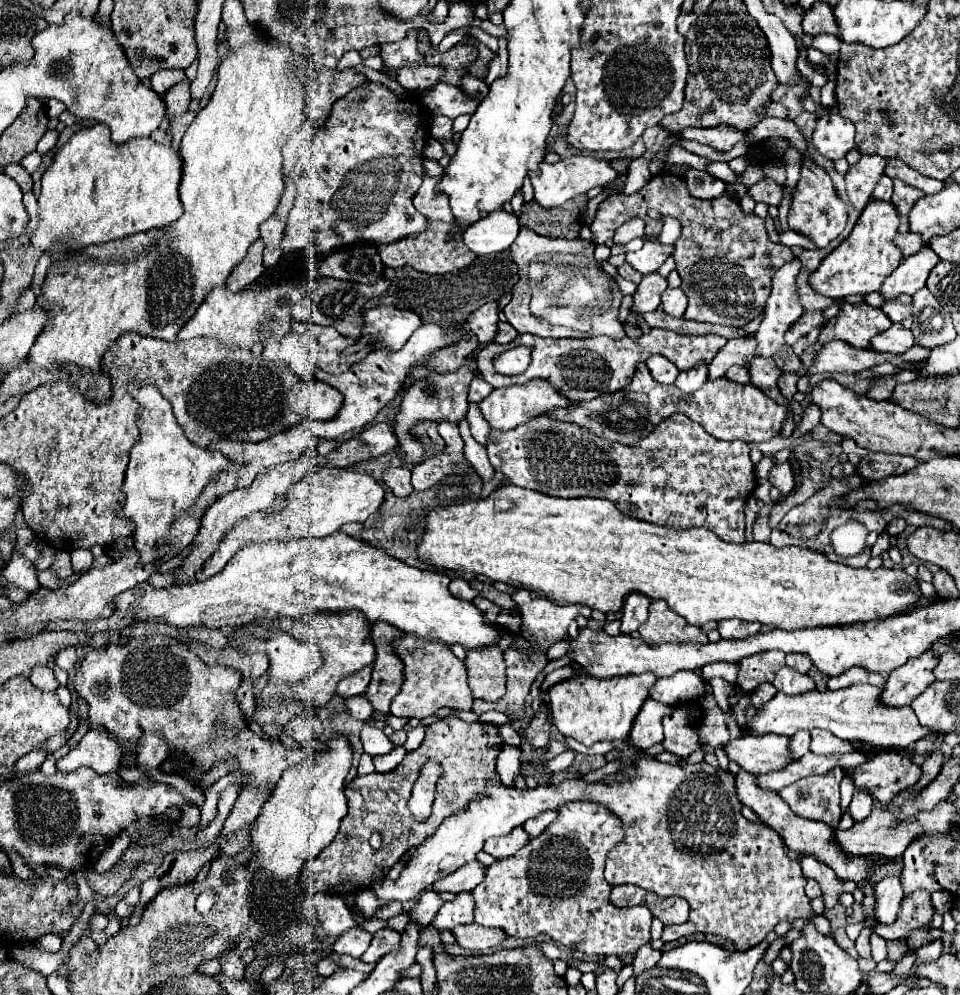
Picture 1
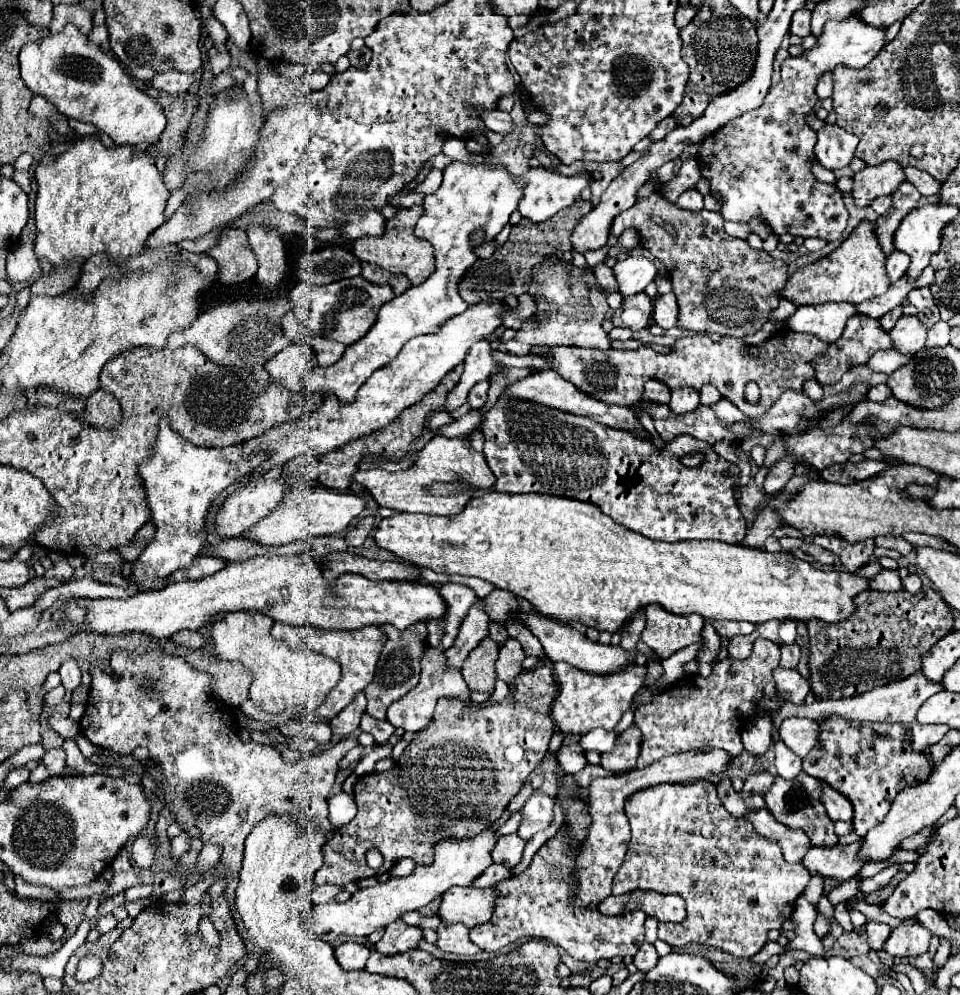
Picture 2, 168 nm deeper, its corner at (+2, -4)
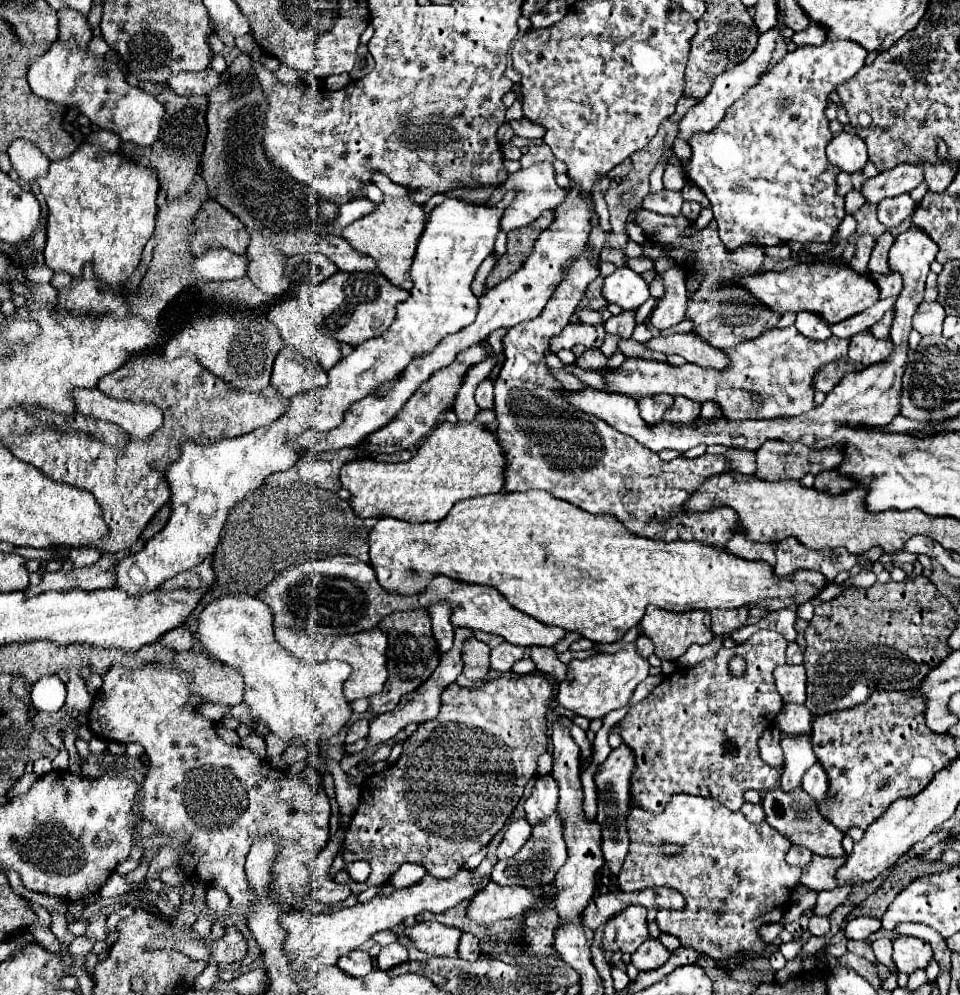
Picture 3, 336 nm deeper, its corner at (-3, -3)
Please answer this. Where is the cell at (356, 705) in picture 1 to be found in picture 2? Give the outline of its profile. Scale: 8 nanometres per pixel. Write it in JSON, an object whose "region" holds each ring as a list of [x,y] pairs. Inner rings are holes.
{"region":[[[363,715],[363,721],[361,721],[361,731],[365,733],[371,733],[373,739],[375,739],[375,745],[383,745],[389,741],[389,737],[393,735],[393,725],[389,725],[389,721],[377,721],[377,719],[371,719],[369,715]]]}

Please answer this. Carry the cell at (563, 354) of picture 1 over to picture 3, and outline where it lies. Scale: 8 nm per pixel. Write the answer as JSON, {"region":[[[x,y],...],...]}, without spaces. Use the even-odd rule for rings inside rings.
{"region":[[[796,326],[788,328],[772,328],[758,338],[744,340],[734,348],[724,350],[728,354],[728,366],[722,370],[704,368],[698,364],[682,364],[672,366],[668,362],[658,360],[642,360],[642,358],[626,358],[624,364],[616,370],[602,368],[598,370],[604,378],[606,388],[610,392],[626,394],[634,400],[654,396],[660,392],[680,394],[696,402],[714,400],[720,404],[722,414],[730,420],[768,420],[778,416],[796,416],[810,412],[814,408],[814,376],[816,372],[838,360],[838,356],[846,354],[850,340],[842,340],[830,336],[828,340],[812,340],[796,330]],[[750,392],[758,392],[764,400],[760,408],[756,408],[750,400]]]}

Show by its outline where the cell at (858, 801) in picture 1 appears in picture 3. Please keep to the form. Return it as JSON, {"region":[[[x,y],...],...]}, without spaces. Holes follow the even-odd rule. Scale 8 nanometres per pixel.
{"region":[[[816,762],[804,776],[802,776],[802,788],[816,800],[816,802],[824,802],[828,800],[828,792],[830,792],[830,786],[828,786],[828,780],[826,780],[826,772],[824,768]]]}

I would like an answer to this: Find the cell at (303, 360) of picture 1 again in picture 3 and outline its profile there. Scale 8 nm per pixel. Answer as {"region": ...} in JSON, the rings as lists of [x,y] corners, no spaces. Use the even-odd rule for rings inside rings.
{"region":[[[284,348],[274,360],[270,382],[284,398],[292,398],[296,394],[322,388],[328,382],[328,376],[316,360],[308,360],[294,352],[294,348]]]}

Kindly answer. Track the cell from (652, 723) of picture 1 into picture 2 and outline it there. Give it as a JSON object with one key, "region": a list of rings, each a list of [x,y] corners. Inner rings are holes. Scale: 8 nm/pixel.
{"region":[[[631,725],[617,737],[615,747],[601,755],[601,767],[613,775],[627,773],[635,767],[639,751],[641,751],[641,733],[635,725]]]}

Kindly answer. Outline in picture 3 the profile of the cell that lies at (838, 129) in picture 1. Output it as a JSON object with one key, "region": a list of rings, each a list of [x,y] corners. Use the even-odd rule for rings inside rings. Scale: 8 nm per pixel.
{"region":[[[844,130],[828,142],[826,156],[828,156],[830,164],[834,164],[836,168],[840,168],[842,172],[848,172],[848,174],[862,170],[868,162],[864,140],[856,134],[848,134]]]}

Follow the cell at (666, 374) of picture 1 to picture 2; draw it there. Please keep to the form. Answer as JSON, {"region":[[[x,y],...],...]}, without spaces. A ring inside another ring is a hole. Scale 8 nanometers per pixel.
{"region":[[[647,381],[645,393],[643,393],[643,403],[669,403],[669,387],[663,385],[661,381]]]}

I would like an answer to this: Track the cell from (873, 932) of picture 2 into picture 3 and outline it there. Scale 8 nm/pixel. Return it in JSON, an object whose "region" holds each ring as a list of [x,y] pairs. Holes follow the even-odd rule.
{"region":[[[882,936],[882,938],[874,940],[874,942],[872,942],[872,950],[874,950],[878,962],[890,966],[892,972],[896,972],[896,970],[894,970],[894,962],[892,962],[892,940],[890,940],[890,938],[884,938],[884,936]]]}

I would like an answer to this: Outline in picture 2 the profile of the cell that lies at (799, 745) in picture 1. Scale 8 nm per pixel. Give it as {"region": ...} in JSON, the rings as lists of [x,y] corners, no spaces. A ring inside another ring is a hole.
{"region":[[[775,741],[775,767],[783,779],[793,779],[801,773],[801,757],[797,757],[783,741]]]}

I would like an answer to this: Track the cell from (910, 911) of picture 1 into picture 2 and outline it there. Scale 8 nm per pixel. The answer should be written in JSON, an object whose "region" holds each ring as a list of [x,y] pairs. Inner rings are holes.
{"region":[[[913,921],[891,931],[891,937],[885,943],[885,951],[893,957],[919,957],[929,949],[931,933]]]}

